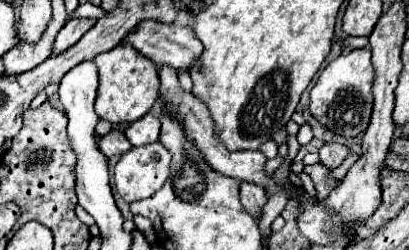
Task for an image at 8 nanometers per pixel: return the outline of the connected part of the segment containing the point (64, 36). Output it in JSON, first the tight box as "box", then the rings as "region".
{"box":[51,19,95,57],"region":[[[69,19],[53,41],[51,57],[57,57],[63,51],[67,51],[69,47],[73,47],[93,25],[95,25],[95,21],[91,21],[91,19]]]}

